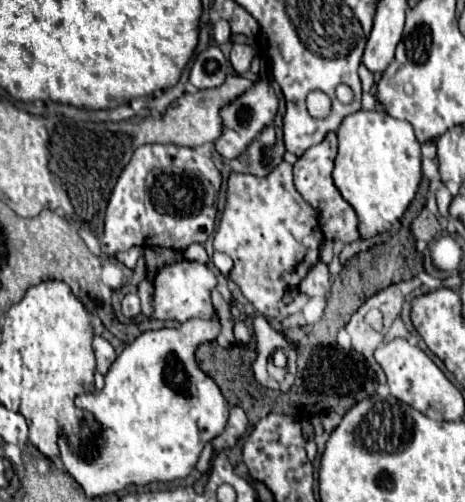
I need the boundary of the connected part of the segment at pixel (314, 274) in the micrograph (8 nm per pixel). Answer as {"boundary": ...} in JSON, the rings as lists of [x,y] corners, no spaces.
{"boundary":[[[324,262],[314,264],[306,278],[300,282],[300,292],[306,296],[320,296],[324,298],[330,290],[330,272]]]}

